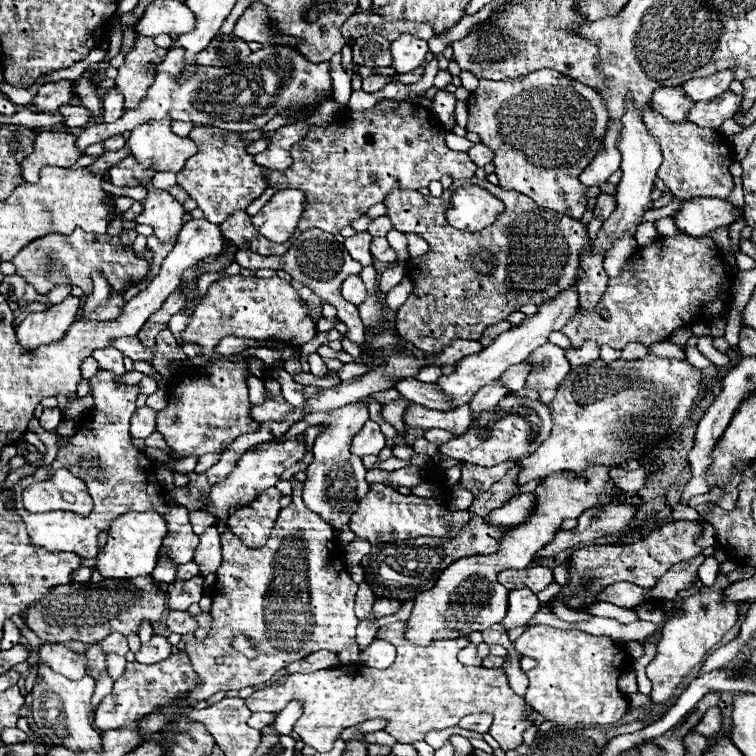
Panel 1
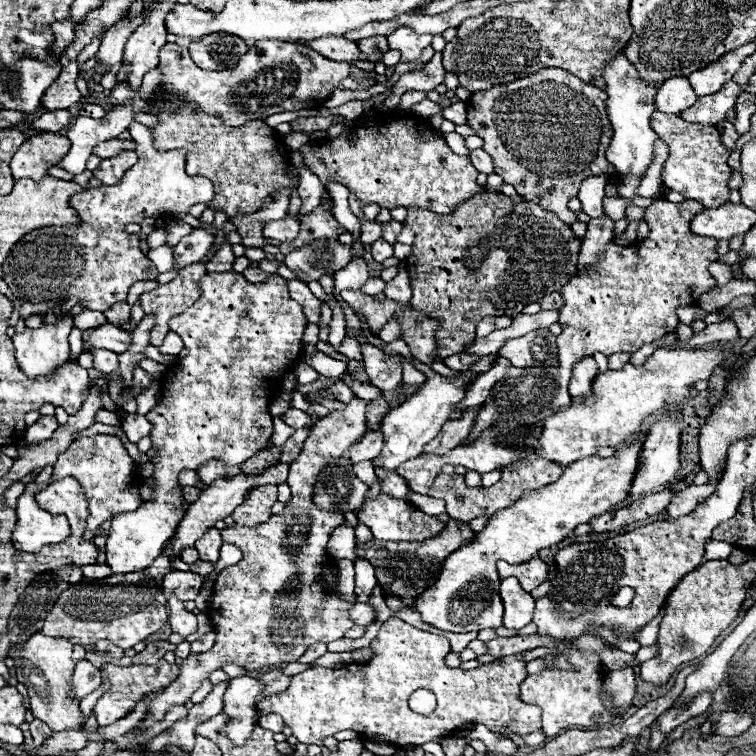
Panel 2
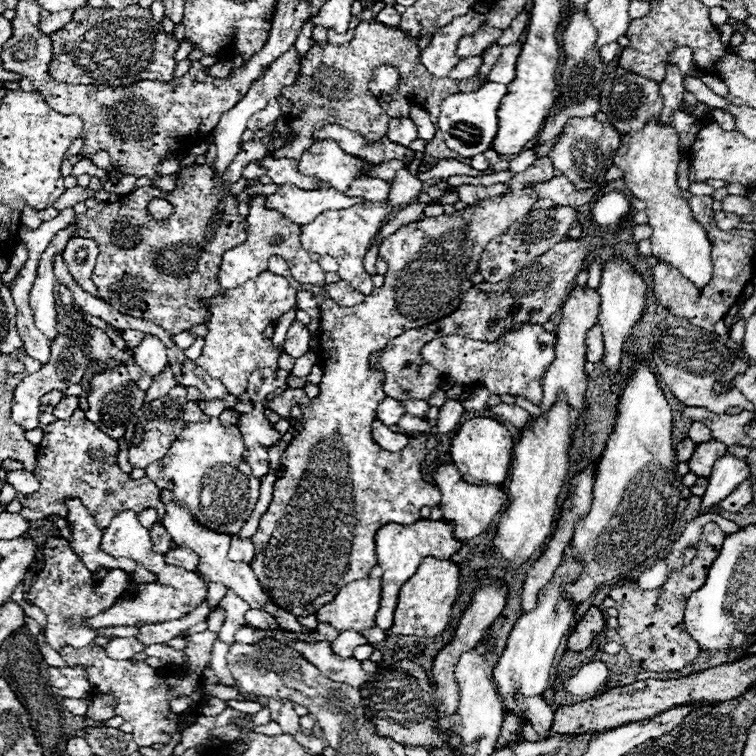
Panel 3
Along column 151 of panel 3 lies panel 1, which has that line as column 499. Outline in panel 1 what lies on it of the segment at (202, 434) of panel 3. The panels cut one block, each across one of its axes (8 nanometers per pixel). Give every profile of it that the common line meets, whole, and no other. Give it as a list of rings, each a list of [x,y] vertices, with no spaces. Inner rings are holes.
[[[502,462],[500,466],[484,468],[484,466],[462,466],[462,478],[460,484],[470,490],[474,496],[486,492],[494,482],[498,482],[516,462]]]

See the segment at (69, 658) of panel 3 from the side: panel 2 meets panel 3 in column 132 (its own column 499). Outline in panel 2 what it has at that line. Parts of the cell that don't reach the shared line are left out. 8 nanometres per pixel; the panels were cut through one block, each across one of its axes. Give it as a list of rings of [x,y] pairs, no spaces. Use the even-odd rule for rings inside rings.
[[[388,618],[378,636],[372,640],[372,648],[376,650],[376,658],[368,664],[346,664],[342,668],[324,668],[314,666],[308,668],[296,676],[292,676],[290,686],[284,692],[278,692],[274,696],[268,696],[258,702],[258,714],[280,714],[286,722],[286,726],[298,736],[302,744],[316,744],[324,746],[324,738],[334,736],[338,730],[356,730],[364,736],[382,734],[388,742],[396,746],[408,746],[408,744],[426,744],[438,736],[448,736],[460,726],[466,724],[484,724],[488,728],[502,726],[518,736],[526,736],[534,730],[540,730],[540,718],[542,710],[532,704],[524,704],[520,700],[520,684],[524,682],[524,662],[520,656],[506,656],[500,660],[494,660],[490,664],[482,664],[474,670],[462,670],[446,666],[448,656],[448,638],[418,630],[398,618]],[[416,690],[430,690],[438,698],[438,706],[434,712],[422,716],[408,708],[408,700],[412,692]]]

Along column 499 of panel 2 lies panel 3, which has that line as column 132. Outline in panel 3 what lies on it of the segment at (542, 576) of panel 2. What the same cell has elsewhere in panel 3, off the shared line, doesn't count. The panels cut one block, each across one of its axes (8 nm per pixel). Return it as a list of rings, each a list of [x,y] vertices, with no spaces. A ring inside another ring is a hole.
[[[68,498],[66,506],[68,506],[68,524],[72,528],[70,546],[88,570],[96,572],[100,566],[120,568],[124,572],[134,572],[138,582],[154,582],[156,580],[154,574],[150,574],[142,566],[134,564],[132,560],[112,558],[100,548],[102,530],[96,528],[96,524],[92,522],[92,516],[88,514],[88,510],[82,506],[82,502],[78,498]]]

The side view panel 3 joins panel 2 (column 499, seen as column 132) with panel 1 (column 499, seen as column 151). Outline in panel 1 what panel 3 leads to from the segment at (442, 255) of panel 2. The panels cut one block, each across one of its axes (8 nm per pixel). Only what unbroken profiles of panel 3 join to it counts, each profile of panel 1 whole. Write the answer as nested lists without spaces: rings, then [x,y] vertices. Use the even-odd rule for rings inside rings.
[[[475,176],[468,179],[455,179],[452,188],[446,190],[440,198],[426,198],[420,192],[406,192],[394,190],[384,204],[388,206],[388,216],[396,230],[404,234],[418,234],[428,244],[430,250],[420,258],[410,258],[406,262],[406,276],[414,282],[414,288],[408,300],[396,312],[396,330],[398,334],[412,342],[418,350],[428,354],[440,354],[450,342],[460,338],[480,338],[484,326],[492,322],[506,320],[510,314],[518,312],[524,304],[542,304],[556,298],[560,292],[572,286],[576,272],[578,272],[578,252],[588,244],[586,226],[578,220],[566,218],[564,214],[552,212],[548,208],[540,208],[532,198],[506,190],[502,186],[494,186],[488,180],[478,180]],[[462,186],[480,186],[500,198],[504,204],[504,212],[496,218],[494,224],[480,232],[462,232],[452,228],[446,222],[446,210],[454,190]]]

